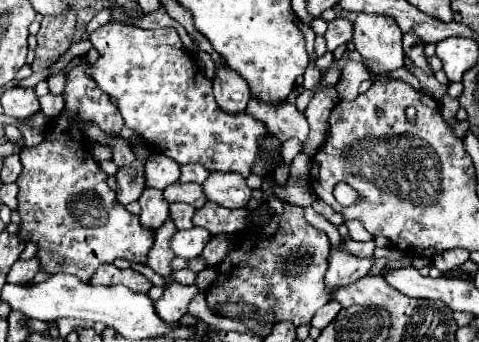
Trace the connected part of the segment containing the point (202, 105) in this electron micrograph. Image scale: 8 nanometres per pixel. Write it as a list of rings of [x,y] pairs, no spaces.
[[[108,23],[90,33],[90,41],[98,49],[100,57],[96,63],[86,67],[86,73],[98,83],[104,93],[118,101],[118,109],[126,121],[126,127],[136,131],[154,151],[164,153],[180,165],[200,163],[208,171],[240,173],[242,177],[248,177],[252,173],[252,165],[262,155],[258,143],[268,133],[264,123],[250,119],[246,113],[226,115],[224,111],[218,111],[212,95],[212,81],[206,79],[198,65],[192,61],[176,29],[160,27],[146,31],[122,23]]]

